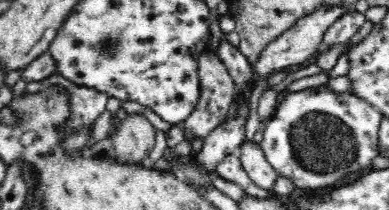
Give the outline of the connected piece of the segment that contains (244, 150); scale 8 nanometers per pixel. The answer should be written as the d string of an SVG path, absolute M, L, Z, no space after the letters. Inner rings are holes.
M246 140L236 152L250 180L256 186L270 191L278 174L267 161L261 146L255 141Z

